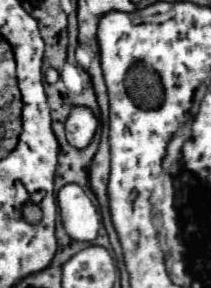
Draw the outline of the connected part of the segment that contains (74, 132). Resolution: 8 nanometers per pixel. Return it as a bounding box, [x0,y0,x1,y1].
[66,107,96,149]

